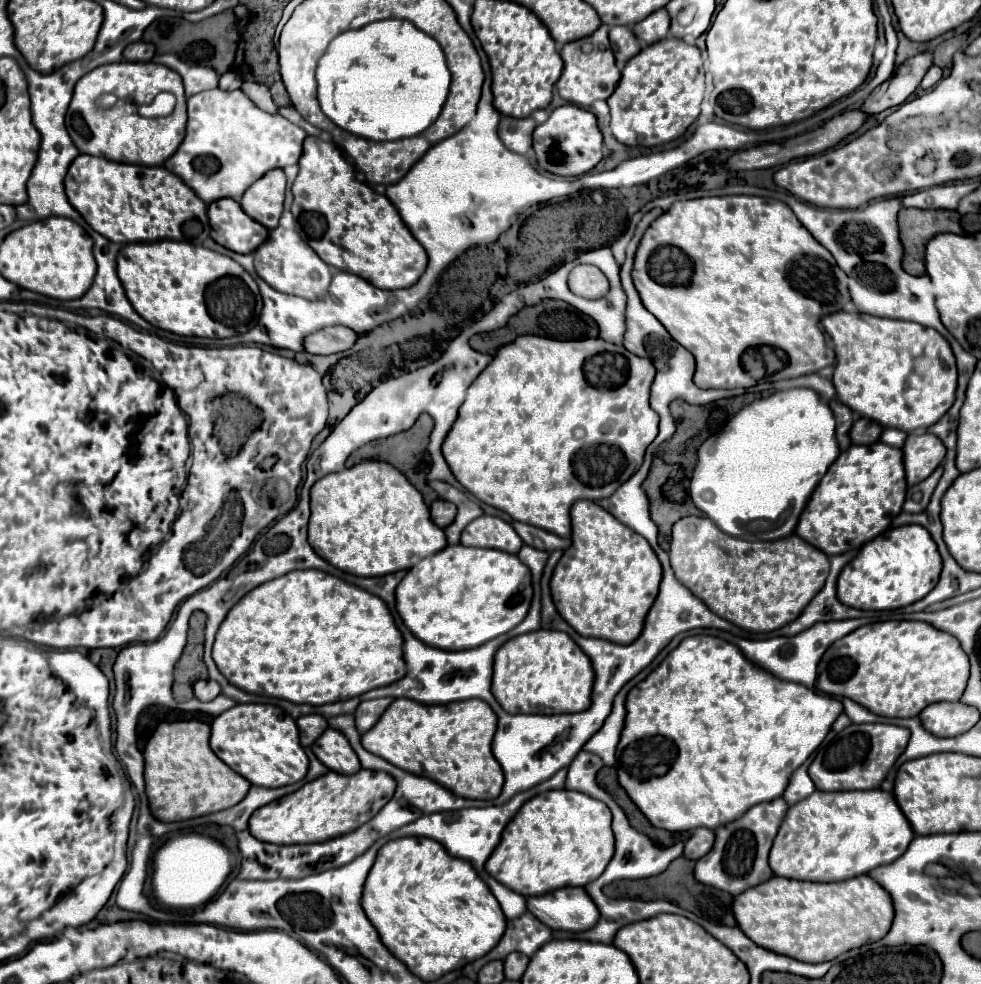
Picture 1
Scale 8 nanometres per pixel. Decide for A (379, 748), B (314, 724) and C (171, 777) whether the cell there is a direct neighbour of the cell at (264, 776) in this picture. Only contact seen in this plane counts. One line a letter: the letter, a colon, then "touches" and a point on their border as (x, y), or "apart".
A: apart
B: touches (299, 734)
C: touches (224, 761)

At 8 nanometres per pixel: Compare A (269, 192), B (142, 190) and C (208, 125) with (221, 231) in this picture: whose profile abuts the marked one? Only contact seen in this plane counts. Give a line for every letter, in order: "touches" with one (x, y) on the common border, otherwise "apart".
A: touches (249, 215)
B: touches (208, 219)
C: touches (223, 197)

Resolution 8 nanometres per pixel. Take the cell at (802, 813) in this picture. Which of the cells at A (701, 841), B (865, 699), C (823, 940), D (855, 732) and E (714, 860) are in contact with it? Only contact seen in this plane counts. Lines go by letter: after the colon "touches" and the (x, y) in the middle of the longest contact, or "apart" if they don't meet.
A: apart
B: apart
C: touches (818, 881)
D: touches (846, 790)
E: touches (772, 842)

